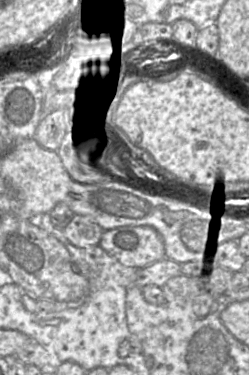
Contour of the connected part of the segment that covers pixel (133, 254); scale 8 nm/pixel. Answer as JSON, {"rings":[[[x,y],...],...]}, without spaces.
{"rings":[[[125,226],[106,230],[99,246],[121,264],[135,269],[166,258],[163,239],[150,226]]]}

